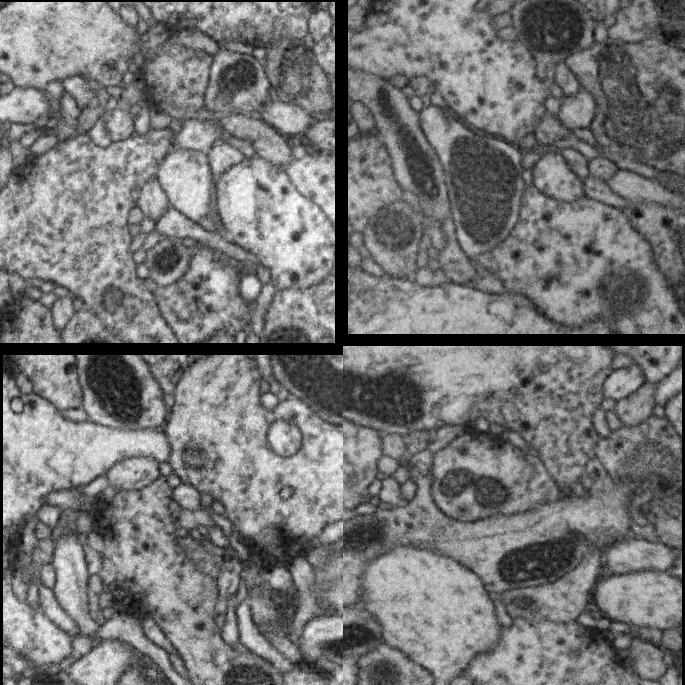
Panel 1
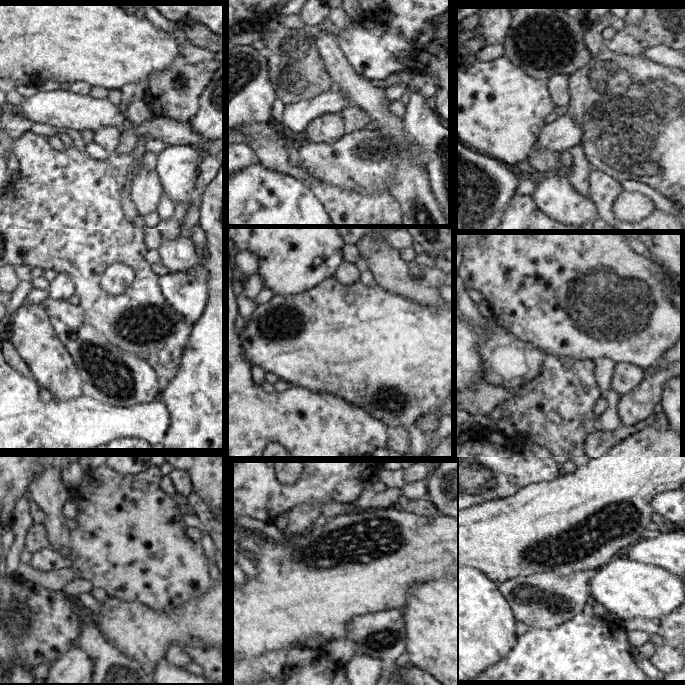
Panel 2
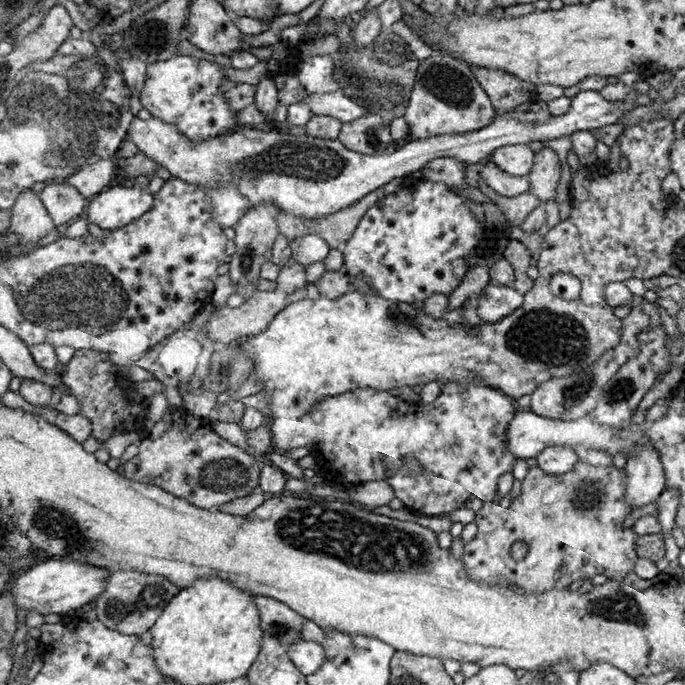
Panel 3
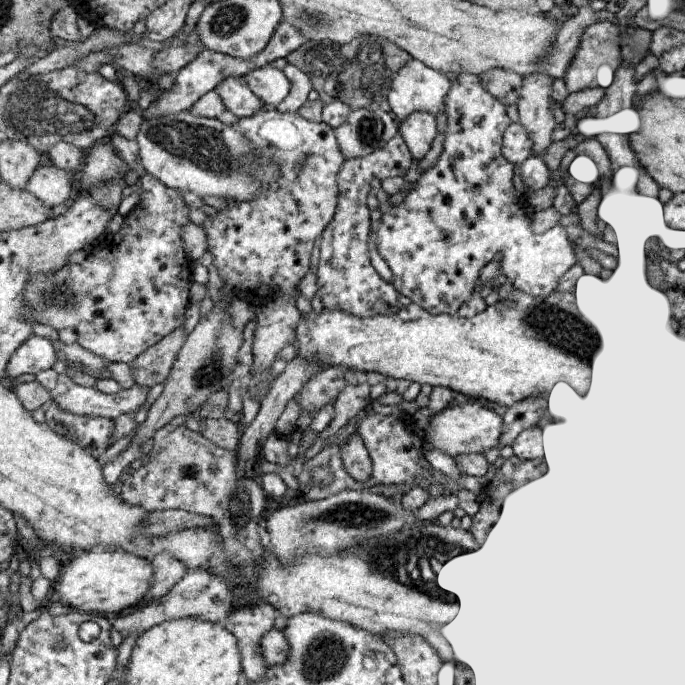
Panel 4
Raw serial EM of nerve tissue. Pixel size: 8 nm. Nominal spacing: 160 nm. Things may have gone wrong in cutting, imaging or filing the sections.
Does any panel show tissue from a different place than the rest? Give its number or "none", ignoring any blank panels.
none

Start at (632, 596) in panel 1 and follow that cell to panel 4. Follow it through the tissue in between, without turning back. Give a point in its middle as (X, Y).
(100, 582)

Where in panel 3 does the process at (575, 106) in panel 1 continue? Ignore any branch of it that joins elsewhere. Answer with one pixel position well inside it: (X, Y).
(304, 177)

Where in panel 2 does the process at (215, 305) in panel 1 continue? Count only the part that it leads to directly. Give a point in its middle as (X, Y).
(187, 291)

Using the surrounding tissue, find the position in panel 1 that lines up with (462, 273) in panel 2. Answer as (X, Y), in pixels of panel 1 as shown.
(473, 257)

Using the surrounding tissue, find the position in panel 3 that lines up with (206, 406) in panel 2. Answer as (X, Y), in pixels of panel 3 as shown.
(480, 420)

